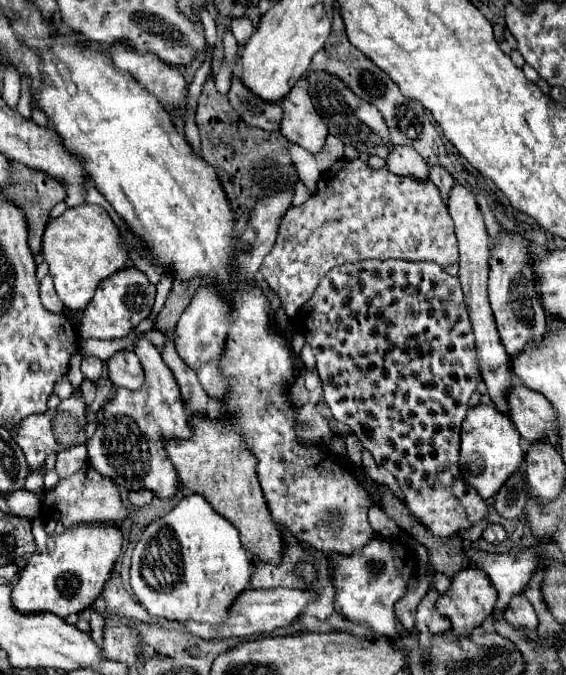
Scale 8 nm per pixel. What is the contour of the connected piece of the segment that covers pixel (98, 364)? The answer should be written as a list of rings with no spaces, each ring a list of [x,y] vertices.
[[[84,357],[82,359],[82,375],[92,383],[96,383],[100,379],[102,367],[104,367],[104,363],[98,357]]]

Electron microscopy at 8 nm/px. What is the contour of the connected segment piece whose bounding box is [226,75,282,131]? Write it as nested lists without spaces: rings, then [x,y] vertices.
[[[232,77],[232,85],[228,91],[228,101],[232,103],[234,111],[244,117],[244,121],[252,127],[260,127],[264,131],[278,131],[282,109],[276,103],[268,103],[260,97],[256,97],[248,87],[242,83],[240,77]]]

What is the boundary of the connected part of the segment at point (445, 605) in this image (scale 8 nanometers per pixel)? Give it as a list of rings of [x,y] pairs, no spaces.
[[[466,567],[452,577],[452,585],[446,593],[438,597],[436,609],[440,611],[440,615],[452,621],[452,629],[456,631],[456,635],[464,635],[464,633],[468,635],[474,627],[478,627],[492,613],[494,603],[496,603],[496,589],[492,587],[488,575],[484,575],[480,567]]]

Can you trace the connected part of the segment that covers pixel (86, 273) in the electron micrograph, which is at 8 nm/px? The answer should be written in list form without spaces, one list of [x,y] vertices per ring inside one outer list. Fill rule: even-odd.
[[[80,205],[74,209],[66,209],[60,217],[50,219],[50,223],[46,225],[44,231],[44,239],[42,239],[42,259],[48,265],[48,275],[54,279],[54,289],[60,297],[60,301],[70,309],[70,311],[82,311],[94,291],[96,285],[110,277],[112,273],[120,271],[122,267],[126,267],[128,255],[124,249],[120,249],[122,245],[118,243],[118,233],[116,233],[116,225],[110,219],[110,215],[98,207],[98,205]],[[66,259],[64,265],[64,285],[60,285],[60,261]]]

